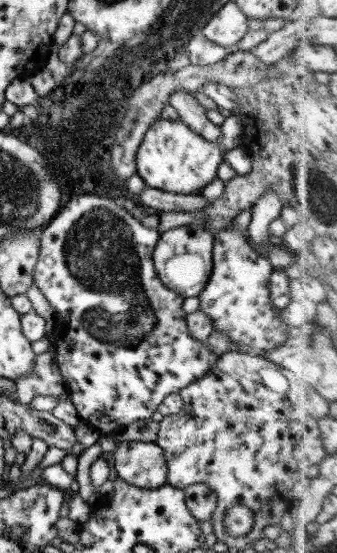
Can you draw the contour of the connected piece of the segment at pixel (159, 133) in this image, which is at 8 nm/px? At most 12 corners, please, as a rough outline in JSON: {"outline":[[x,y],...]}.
{"outline":[[156,118],[136,152],[147,187],[201,194],[225,159],[184,122]]}

